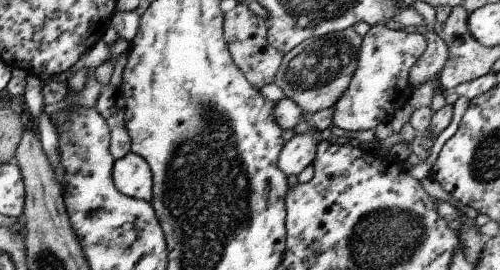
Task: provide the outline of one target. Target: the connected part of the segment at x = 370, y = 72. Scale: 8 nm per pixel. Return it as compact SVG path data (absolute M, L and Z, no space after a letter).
M384 25L369 28L361 39L355 55L355 68L349 84L334 102L332 125L342 131L368 131L384 121L390 122L394 113L406 103L413 91L408 81L409 69L426 47L423 32L393 31Z

